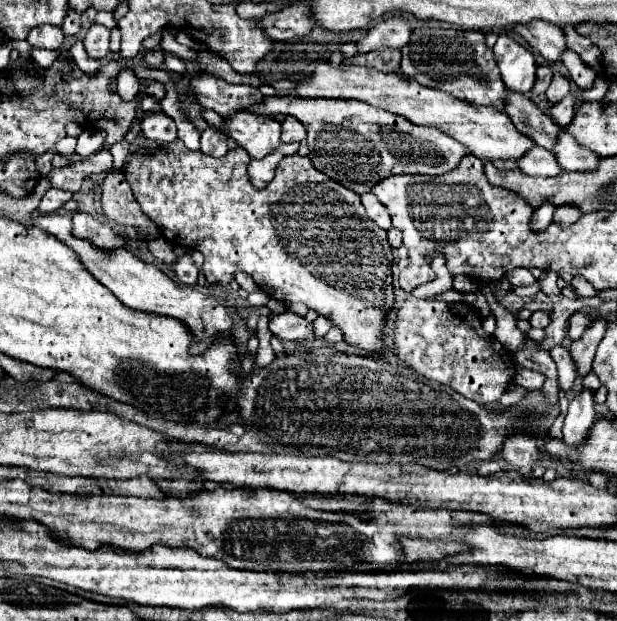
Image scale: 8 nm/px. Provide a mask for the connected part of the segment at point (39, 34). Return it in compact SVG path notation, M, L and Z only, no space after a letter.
M44 23L42 27L34 27L26 39L32 47L44 47L44 49L60 49L64 41L64 33L60 27L50 27Z

